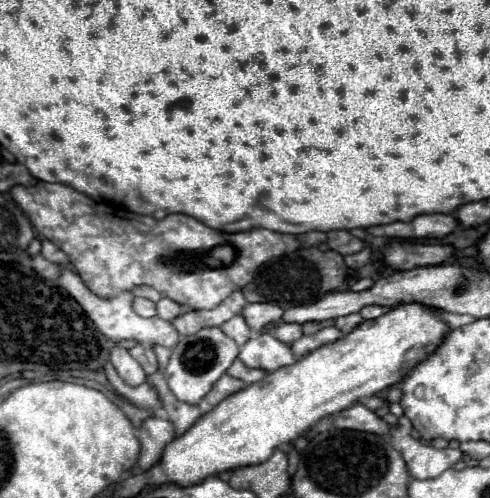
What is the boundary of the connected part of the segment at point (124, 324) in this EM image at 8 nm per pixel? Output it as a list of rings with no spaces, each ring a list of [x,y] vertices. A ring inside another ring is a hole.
[[[62,268],[62,272],[60,272],[60,276],[58,276],[56,282],[82,306],[82,310],[92,318],[92,322],[96,324],[96,328],[106,338],[110,338],[114,342],[136,340],[138,344],[142,344],[146,348],[152,348],[154,344],[160,344],[160,346],[166,346],[166,348],[174,348],[178,344],[178,332],[176,332],[176,328],[172,328],[170,322],[166,322],[166,320],[162,320],[158,316],[154,316],[154,318],[142,318],[142,316],[138,316],[132,310],[132,298],[134,298],[132,292],[122,292],[116,298],[108,298],[108,300],[98,298],[98,296],[94,296],[84,286],[84,282],[80,280],[80,276],[74,270],[70,270],[70,268]]]

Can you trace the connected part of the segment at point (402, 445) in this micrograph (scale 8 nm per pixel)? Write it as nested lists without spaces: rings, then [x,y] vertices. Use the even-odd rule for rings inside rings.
[[[402,416],[400,424],[396,428],[392,428],[390,442],[406,460],[410,476],[420,478],[420,480],[440,476],[444,470],[452,468],[462,458],[462,452],[456,448],[436,450],[432,446],[422,444],[416,438],[412,438],[410,420],[406,416]]]

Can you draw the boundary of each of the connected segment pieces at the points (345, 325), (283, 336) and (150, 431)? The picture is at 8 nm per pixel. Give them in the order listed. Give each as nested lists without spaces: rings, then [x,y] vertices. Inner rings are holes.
[[[348,314],[348,316],[342,316],[342,318],[336,318],[336,328],[340,328],[342,334],[348,334],[348,332],[352,332],[360,322],[362,322],[362,316],[360,316],[360,314]]]
[[[282,324],[272,332],[272,336],[276,336],[284,344],[292,344],[294,340],[302,336],[302,326],[300,324]]]
[[[150,416],[138,428],[138,440],[142,446],[138,466],[142,470],[150,470],[154,464],[160,462],[160,456],[162,456],[166,444],[174,440],[174,426],[172,426],[172,422],[164,420],[164,418]]]

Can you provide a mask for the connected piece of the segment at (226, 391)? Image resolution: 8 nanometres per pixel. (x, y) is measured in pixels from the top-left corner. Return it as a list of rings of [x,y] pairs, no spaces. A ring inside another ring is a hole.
[[[224,374],[224,376],[222,376],[222,378],[212,386],[212,390],[208,392],[206,402],[208,402],[210,406],[216,406],[216,404],[222,402],[226,396],[230,396],[230,394],[242,390],[244,386],[246,386],[246,384],[244,384],[242,380],[236,380],[236,378],[232,378],[232,376]]]

